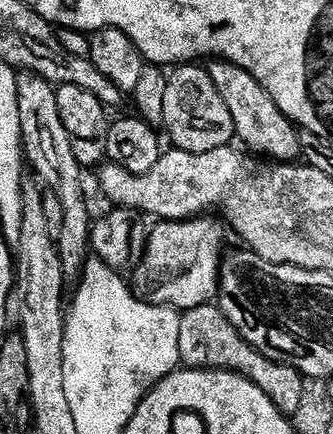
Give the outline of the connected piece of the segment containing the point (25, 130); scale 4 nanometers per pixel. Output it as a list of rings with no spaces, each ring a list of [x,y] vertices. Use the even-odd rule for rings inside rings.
[[[28,73],[18,74],[17,83],[24,158],[30,168],[33,166],[34,173],[38,175],[36,178],[48,190],[53,191],[63,205],[63,229],[60,229],[55,236],[57,252],[61,255],[61,265],[66,276],[77,277],[80,276],[91,251],[89,245],[91,214],[89,215],[89,203],[85,200],[85,179],[81,176],[83,168],[79,161],[75,161],[75,149],[71,149],[71,137],[67,129],[63,129],[63,117],[59,117],[59,101],[54,84],[43,77]]]

